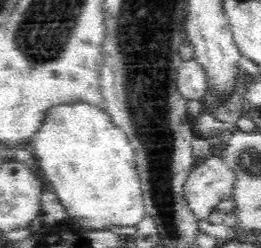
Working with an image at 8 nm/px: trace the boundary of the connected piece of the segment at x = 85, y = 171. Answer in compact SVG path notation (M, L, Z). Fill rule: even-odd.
M85 101L56 105L47 111L29 147L62 207L83 227L101 230L107 230L109 225L135 227L147 216L133 146L103 107Z

